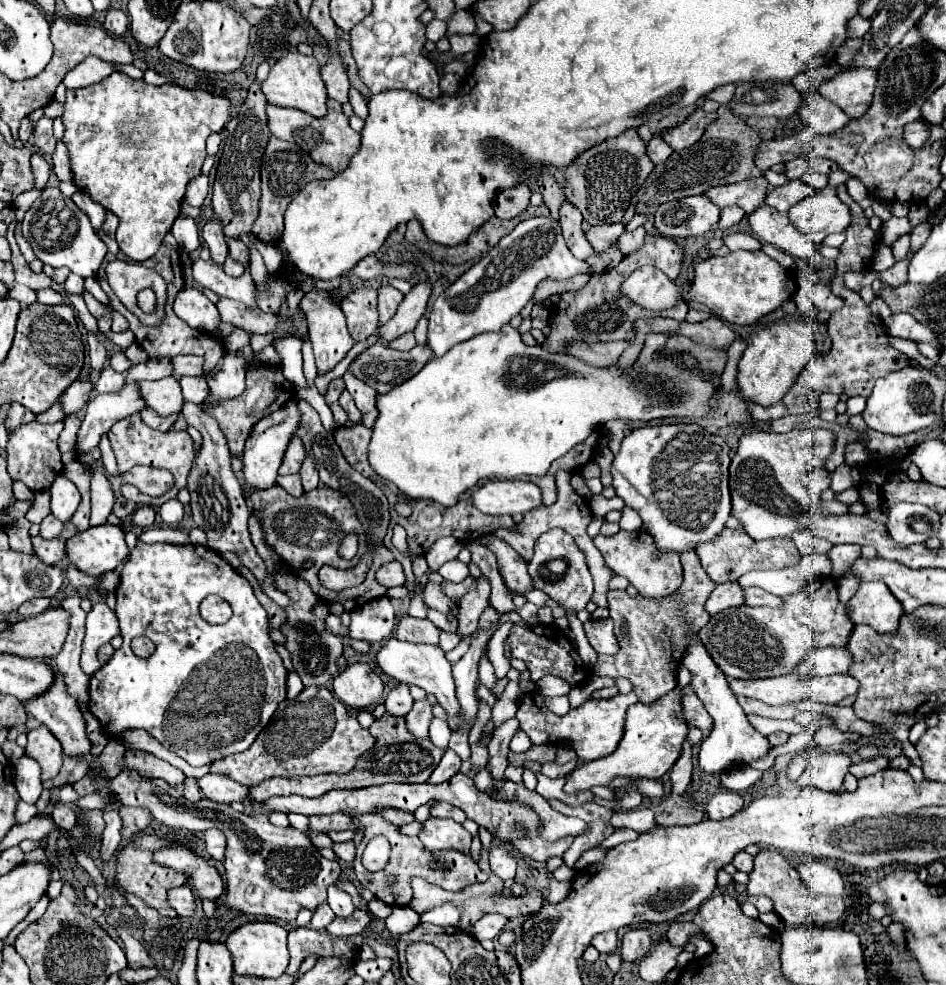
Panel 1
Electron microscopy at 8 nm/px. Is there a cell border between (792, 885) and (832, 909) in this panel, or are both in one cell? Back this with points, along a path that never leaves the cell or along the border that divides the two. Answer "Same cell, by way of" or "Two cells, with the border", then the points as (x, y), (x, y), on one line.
Same cell, by way of (806, 904)

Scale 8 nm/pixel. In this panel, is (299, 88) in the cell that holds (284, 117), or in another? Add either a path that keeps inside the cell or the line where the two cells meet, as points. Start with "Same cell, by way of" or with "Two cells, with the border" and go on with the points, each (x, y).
Two cells, with the border (268, 103), (273, 106), (302, 110), (311, 116), (315, 116), (315, 118), (322, 118), (328, 112), (328, 99)

